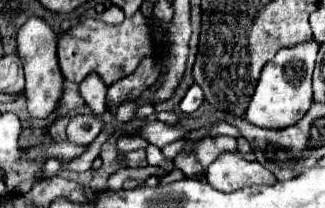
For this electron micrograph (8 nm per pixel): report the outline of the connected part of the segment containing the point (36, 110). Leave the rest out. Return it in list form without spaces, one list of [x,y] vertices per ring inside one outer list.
[[[30,17],[26,25],[18,31],[18,55],[24,63],[24,73],[26,73],[26,101],[28,101],[28,113],[38,119],[46,119],[62,101],[64,93],[64,77],[58,67],[58,57],[56,57],[56,35],[54,31],[46,25],[46,21],[38,17]]]

